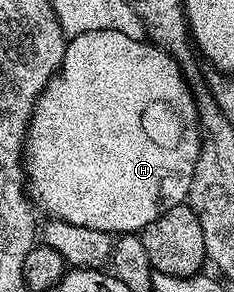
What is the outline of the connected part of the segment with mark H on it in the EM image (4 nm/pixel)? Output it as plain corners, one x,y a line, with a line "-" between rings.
96,29
73,36
66,44
66,52
58,71
48,81
46,88
34,106
30,118
30,128
26,130
24,148
24,178
28,184
28,194
39,208
43,207
47,216
63,219
72,225
84,225
86,229
100,229
111,233
140,233
163,211
183,206
187,202
192,185
192,173
196,169
196,157
200,153
202,132
198,130
198,103
178,62
164,53
154,43
142,37
135,37
116,29

